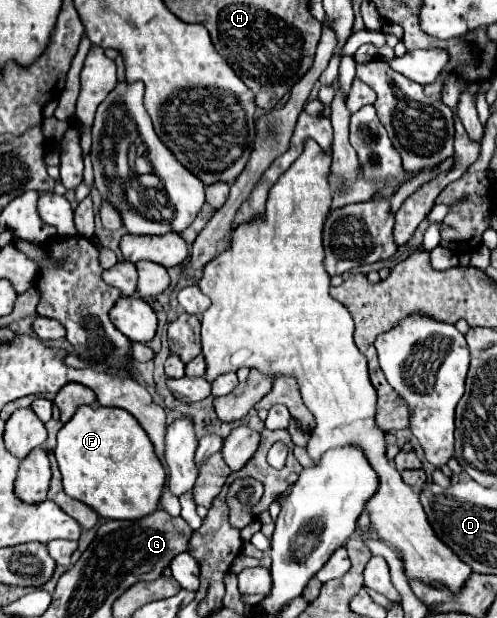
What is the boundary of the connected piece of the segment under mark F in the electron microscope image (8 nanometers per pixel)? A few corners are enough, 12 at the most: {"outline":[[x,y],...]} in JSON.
{"outline":[[82,405],[54,449],[64,491],[106,519],[158,509],[140,423]]}

